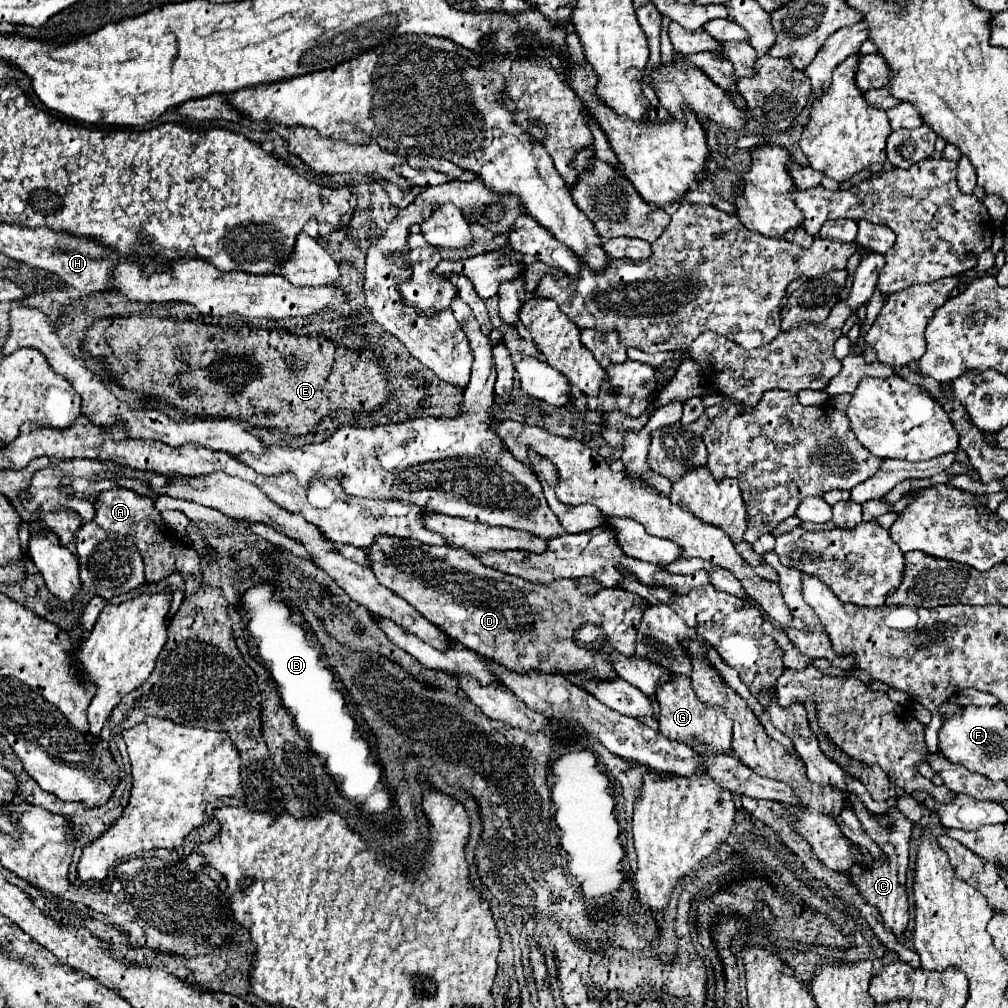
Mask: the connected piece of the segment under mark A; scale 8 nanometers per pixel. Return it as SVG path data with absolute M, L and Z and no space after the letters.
M110 489L94 495L94 521L106 531L106 533L120 533L126 537L132 537L134 545L138 547L144 567L146 567L146 581L148 583L158 583L166 579L172 573L180 573L186 583L186 599L192 597L200 585L202 585L202 567L200 567L200 557L198 553L184 545L178 535L174 535L168 527L164 527L164 521L160 517L160 511L154 509L154 503L150 497L142 497L136 491L130 489Z

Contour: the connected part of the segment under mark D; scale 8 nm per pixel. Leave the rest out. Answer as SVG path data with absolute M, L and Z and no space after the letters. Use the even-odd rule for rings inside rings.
M378 535L368 549L368 565L374 571L378 583L388 587L392 593L406 599L422 617L438 625L450 639L494 659L496 663L518 671L518 673L562 673L562 675L586 675L600 681L616 679L616 671L610 663L612 651L622 651L622 655L634 655L634 639L638 623L646 613L646 599L624 589L600 589L594 595L586 595L578 589L576 579L562 579L552 585L534 585L520 577L506 575L486 567L480 559L468 555L462 549L452 549L448 545L428 545L416 539L404 539L394 535ZM584 623L594 623L604 629L606 639L596 647L582 647L576 643L574 635Z

